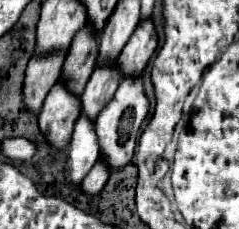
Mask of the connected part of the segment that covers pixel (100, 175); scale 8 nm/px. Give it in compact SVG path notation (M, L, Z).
M101 156L101 158L95 162L95 166L89 170L89 174L83 178L83 182L81 182L81 188L83 188L87 194L95 196L95 194L99 194L99 192L103 190L103 186L107 184L107 180L109 180L109 174L111 174L111 170L107 168L107 162L105 162L105 158Z

